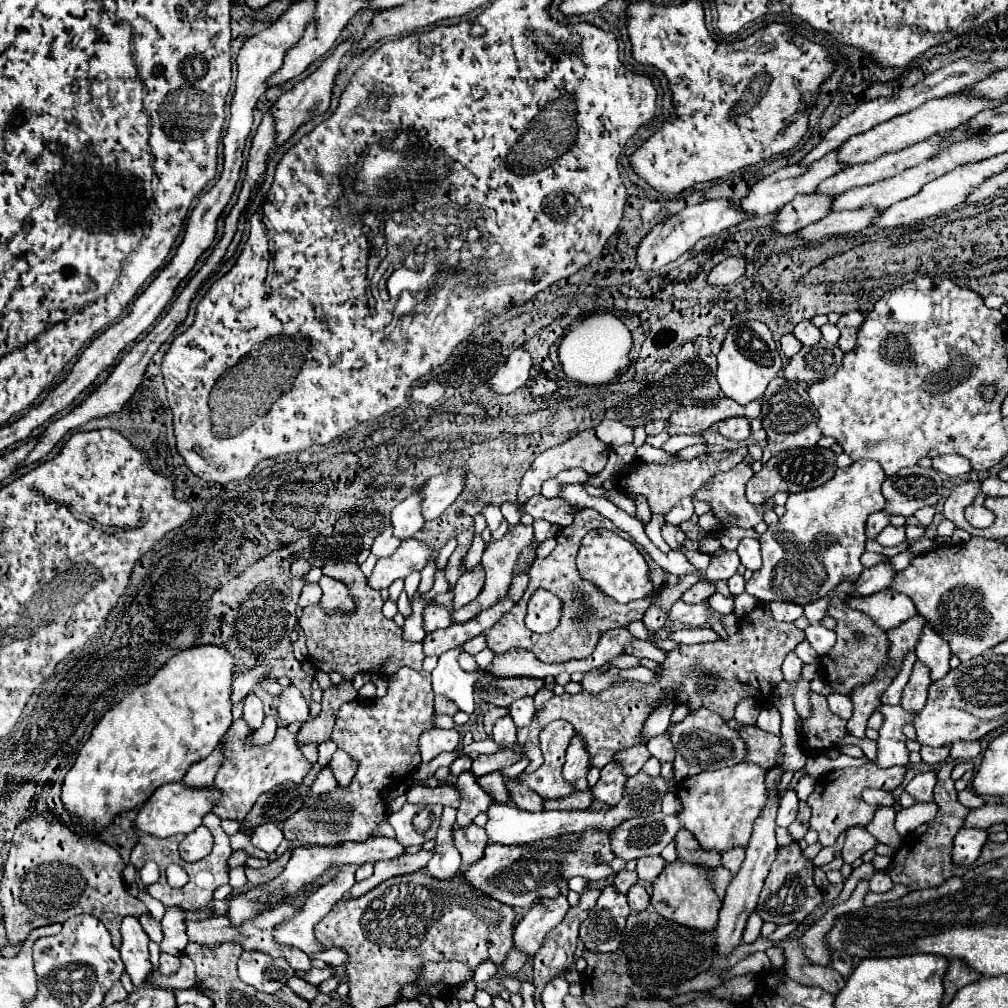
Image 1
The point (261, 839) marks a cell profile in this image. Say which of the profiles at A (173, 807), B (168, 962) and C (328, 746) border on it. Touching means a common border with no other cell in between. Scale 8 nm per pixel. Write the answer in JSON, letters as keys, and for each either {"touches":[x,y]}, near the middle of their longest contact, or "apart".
{"A":"apart","B":"apart","C":"apart"}

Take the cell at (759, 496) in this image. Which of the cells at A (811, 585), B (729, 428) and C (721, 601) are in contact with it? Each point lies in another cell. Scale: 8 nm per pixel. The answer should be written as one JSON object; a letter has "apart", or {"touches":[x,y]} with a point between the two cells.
{"A":{"touches":[816,486]},"B":"apart","C":"apart"}

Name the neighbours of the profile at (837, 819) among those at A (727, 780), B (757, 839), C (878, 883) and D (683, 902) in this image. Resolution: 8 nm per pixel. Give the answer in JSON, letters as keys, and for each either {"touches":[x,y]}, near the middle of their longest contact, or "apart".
{"A":"apart","B":"apart","C":"apart","D":"apart"}

